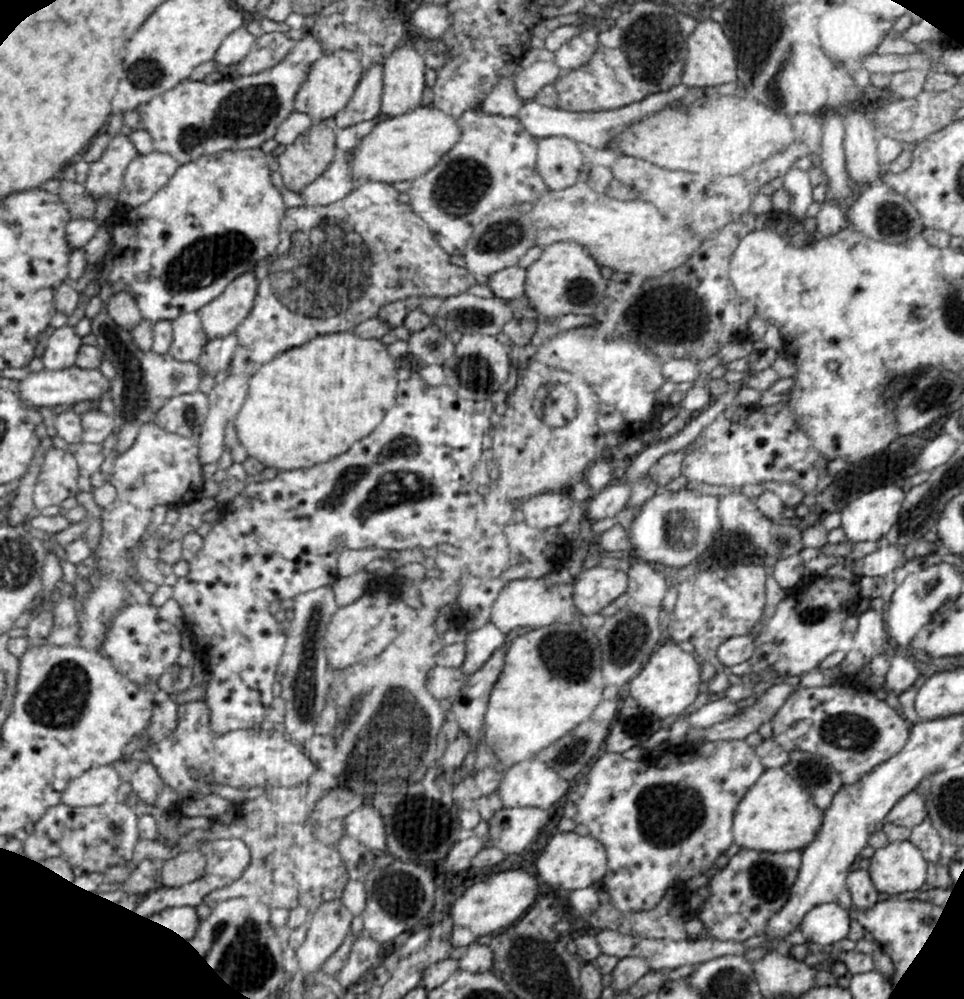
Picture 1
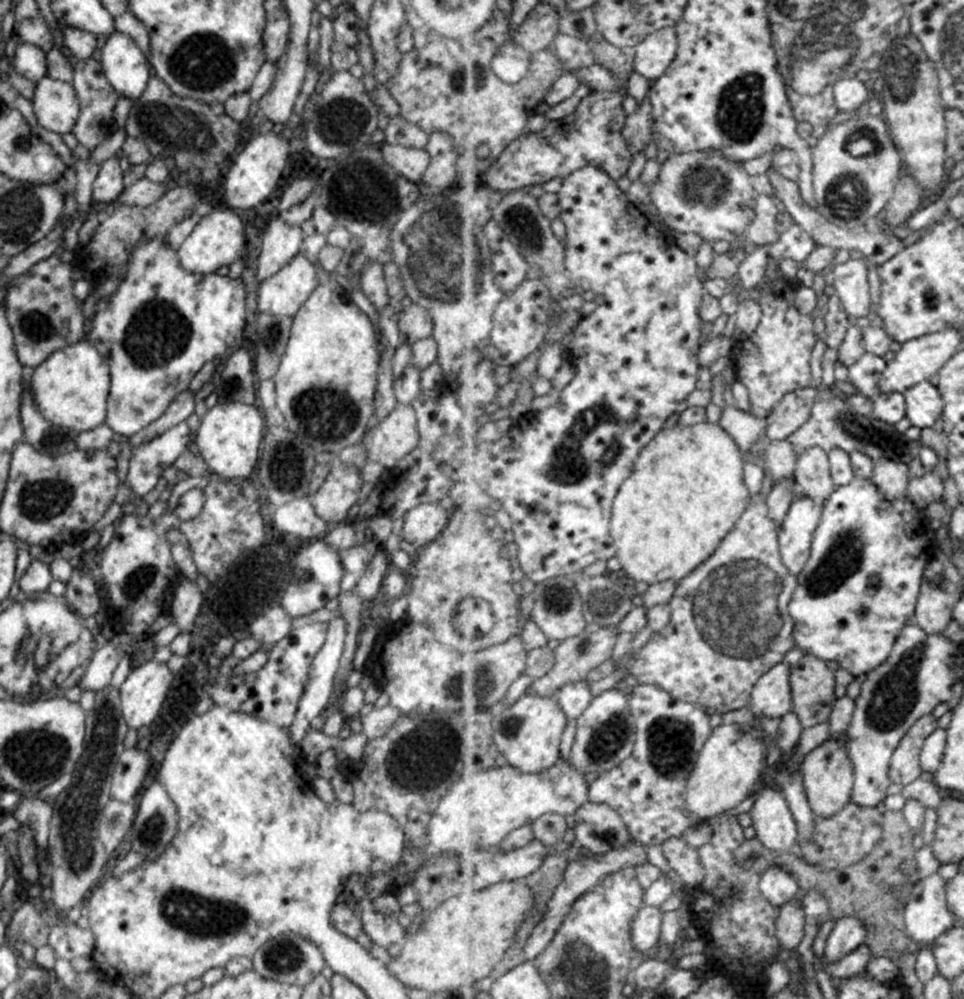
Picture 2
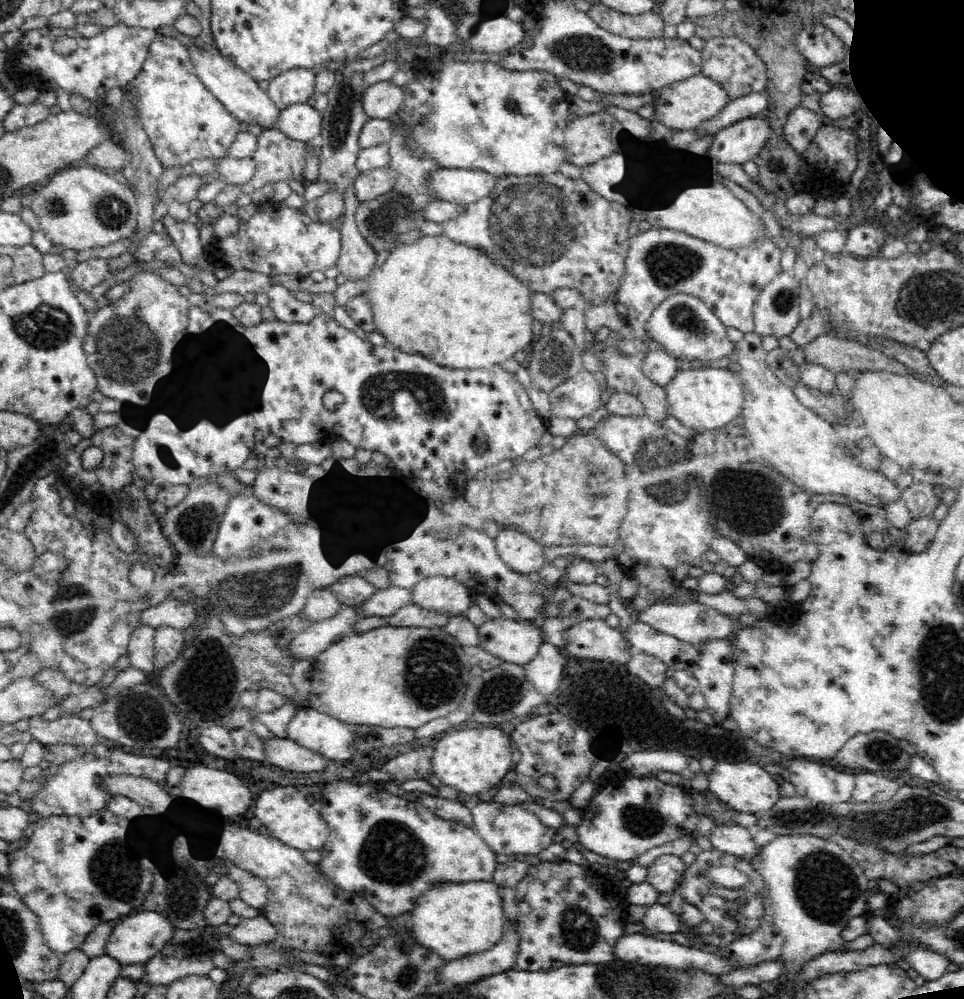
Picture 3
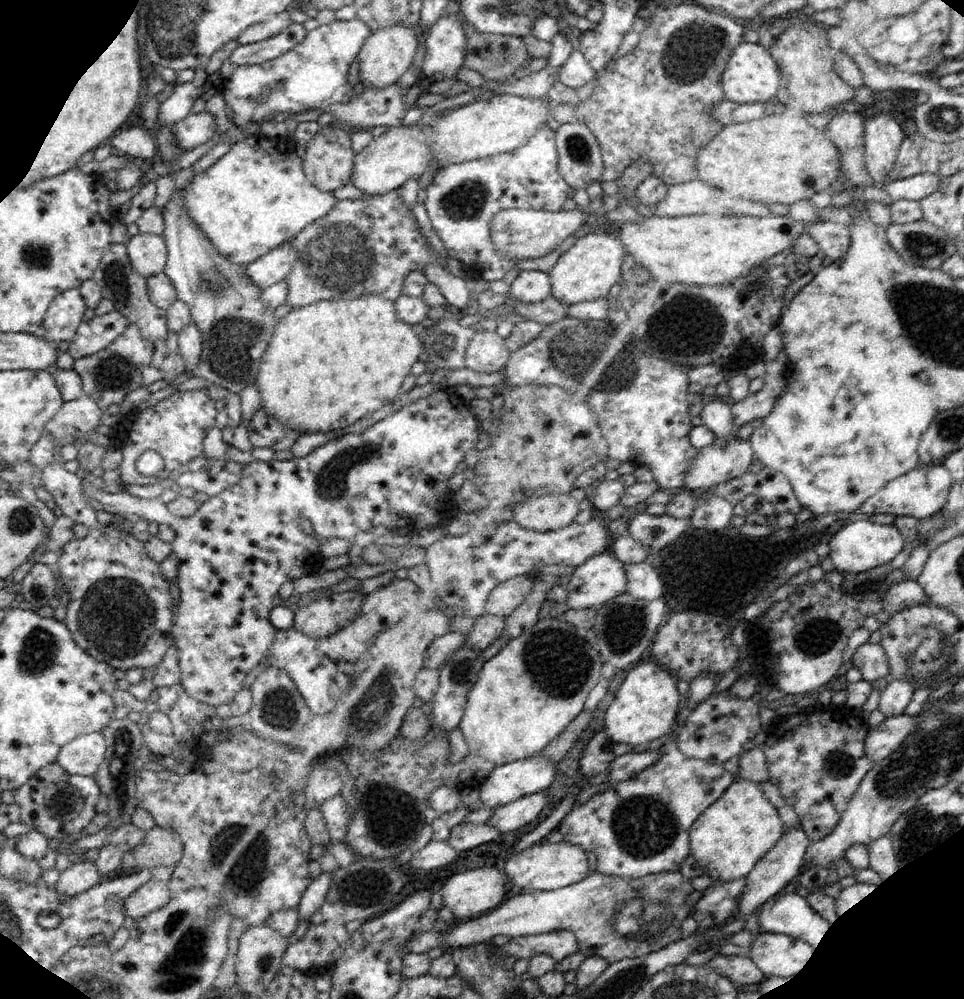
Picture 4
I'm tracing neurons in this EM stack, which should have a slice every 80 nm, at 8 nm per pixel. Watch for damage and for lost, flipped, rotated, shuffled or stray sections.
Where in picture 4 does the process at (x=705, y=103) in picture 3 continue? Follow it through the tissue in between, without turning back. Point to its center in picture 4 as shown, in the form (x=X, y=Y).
(x=385, y=54)

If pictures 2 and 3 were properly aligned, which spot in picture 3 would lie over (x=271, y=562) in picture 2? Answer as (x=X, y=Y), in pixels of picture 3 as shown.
(x=589, y=692)

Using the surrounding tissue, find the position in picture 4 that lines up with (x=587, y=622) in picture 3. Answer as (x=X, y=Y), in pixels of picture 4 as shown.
(x=642, y=523)

